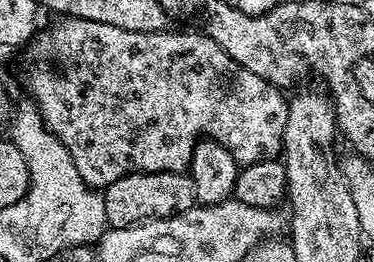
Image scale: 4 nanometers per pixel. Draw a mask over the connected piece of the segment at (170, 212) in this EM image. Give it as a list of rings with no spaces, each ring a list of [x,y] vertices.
[[[188,172],[124,174],[118,180],[114,180],[114,184],[103,187],[102,193],[106,204],[106,220],[113,230],[136,226],[140,222],[149,222],[155,218],[169,218],[197,205],[194,180]]]

